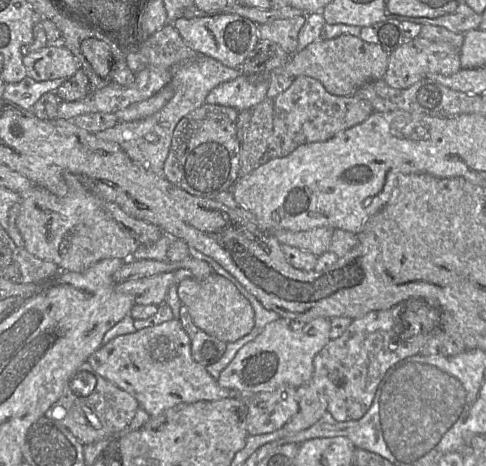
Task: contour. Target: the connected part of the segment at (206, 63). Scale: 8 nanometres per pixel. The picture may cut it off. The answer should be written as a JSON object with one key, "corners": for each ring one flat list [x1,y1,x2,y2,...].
{"corners":[[197,55,195,58,191,59,188,62,184,62,178,68,176,68,174,75,170,83,168,84,172,86,174,90,174,96,167,104,165,104,165,106,161,110,151,116,140,120,132,122,118,122,114,127,103,131,98,131,94,133,94,135,96,135,96,137,99,139,119,144,121,148,125,151,125,153,134,162,140,164,146,170,150,170,159,177,164,178,165,176,163,166,169,154,173,131,178,122,183,117,202,106,205,103,206,96,212,89,224,82,234,80,240,75,242,75,240,69,227,67,218,60,211,57]]}

